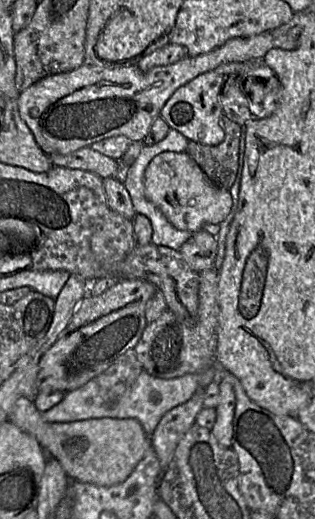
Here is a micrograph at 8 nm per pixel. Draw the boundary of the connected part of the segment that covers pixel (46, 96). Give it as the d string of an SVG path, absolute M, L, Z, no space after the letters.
M267 31L253 37L232 38L209 53L185 57L176 63L149 70L137 66L92 66L85 62L74 70L47 76L20 92L18 110L47 156L69 154L114 136L140 142L173 93L198 75L225 63L262 60L273 48L293 50L297 45L296 37L273 35Z

